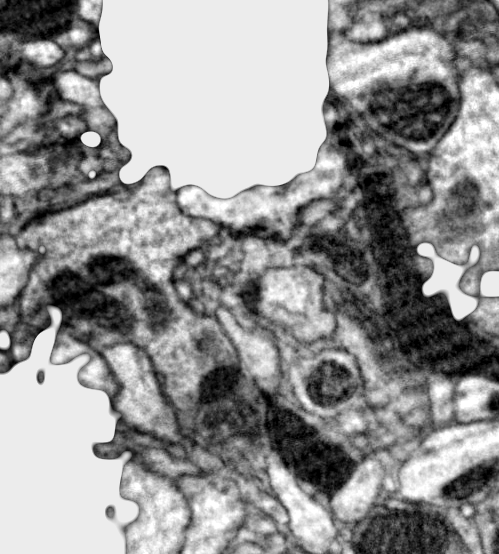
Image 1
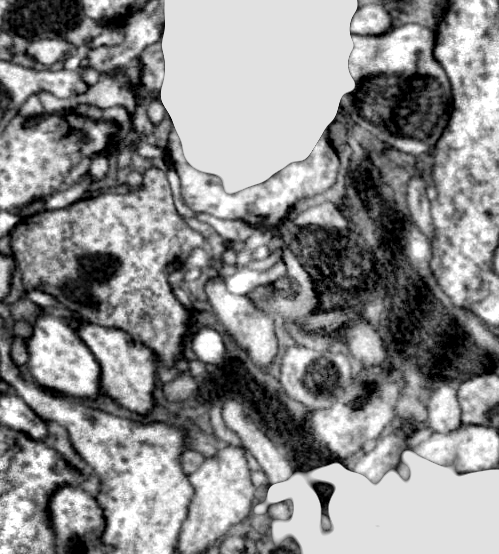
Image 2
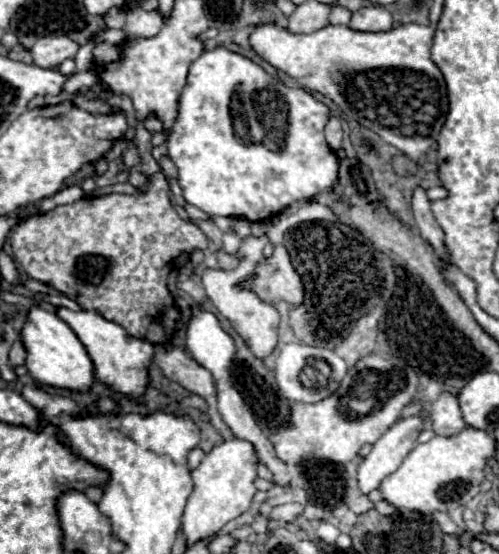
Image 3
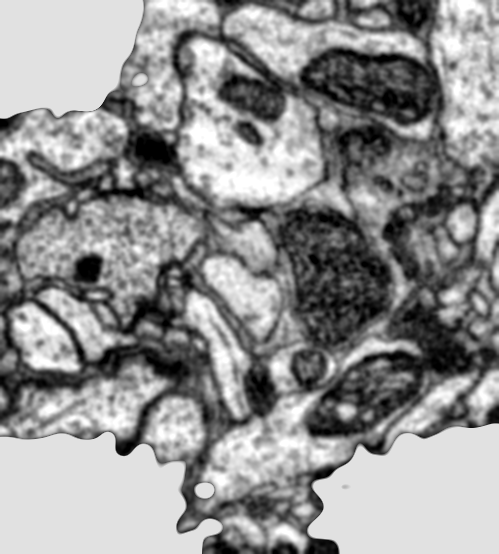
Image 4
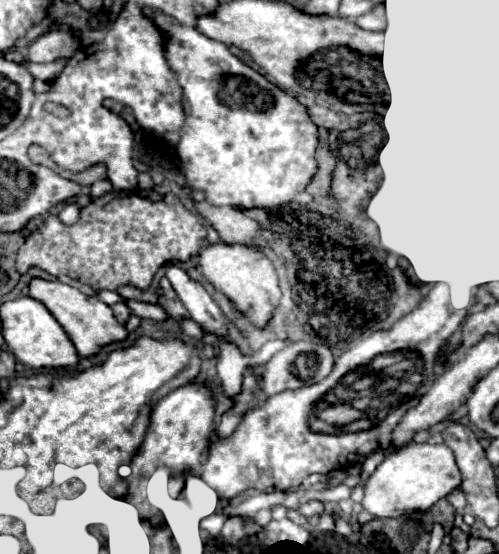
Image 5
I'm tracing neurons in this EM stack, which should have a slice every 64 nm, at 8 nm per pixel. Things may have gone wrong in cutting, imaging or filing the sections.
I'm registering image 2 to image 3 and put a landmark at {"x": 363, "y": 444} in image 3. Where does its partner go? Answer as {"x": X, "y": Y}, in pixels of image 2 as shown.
{"x": 363, "y": 444}

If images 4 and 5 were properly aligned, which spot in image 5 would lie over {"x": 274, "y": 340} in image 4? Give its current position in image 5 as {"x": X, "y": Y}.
{"x": 274, "y": 340}

